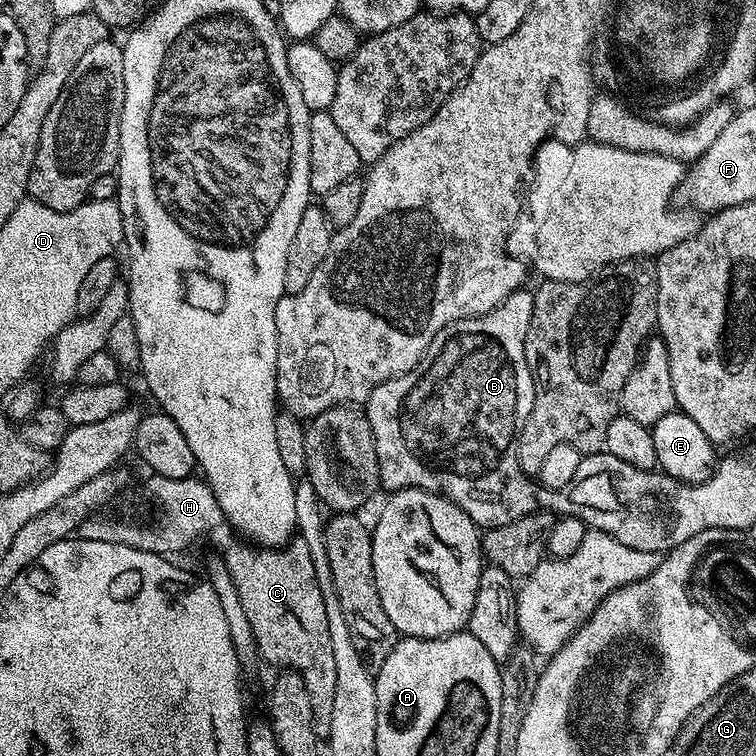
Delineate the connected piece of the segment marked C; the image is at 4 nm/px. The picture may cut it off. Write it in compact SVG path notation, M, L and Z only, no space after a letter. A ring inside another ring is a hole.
M299 538L289 540L282 548L255 548L248 542L239 543L223 550L222 557L234 580L234 586L237 587L242 607L246 610L260 659L265 665L277 664L277 669L291 670L302 678L306 690L310 692L310 706L314 706L317 733L326 734L330 730L330 713L334 710L334 685L338 678L334 671L334 650L330 646L326 602L316 581L314 562L310 562L310 548Z

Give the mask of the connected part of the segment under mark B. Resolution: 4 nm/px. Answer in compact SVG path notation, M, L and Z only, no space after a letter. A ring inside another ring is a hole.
M521 290L510 294L498 307L486 314L471 316L465 320L454 322L442 330L438 330L436 340L428 347L429 350L434 350L434 354L424 355L426 362L422 362L422 366L418 366L418 370L414 370L414 374L418 374L418 376L416 376L414 384L404 392L404 396L400 398L400 404L398 404L398 416L396 416L398 436L400 436L400 440L404 444L404 450L406 450L404 456L410 456L412 460L378 460L380 482L385 489L387 487L388 490L421 488L427 492L436 492L440 496L445 496L450 502L454 502L476 525L484 530L506 526L510 522L514 522L526 514L537 511L541 507L540 496L536 493L536 490L538 491L537 481L529 473L521 470L516 452L513 456L508 456L508 447L516 446L516 438L520 431L520 425L526 422L526 418L530 418L530 410L534 406L536 387L534 386L532 371L526 362L526 350L524 349L526 330L530 326L530 318L533 314L534 295L531 291Z

